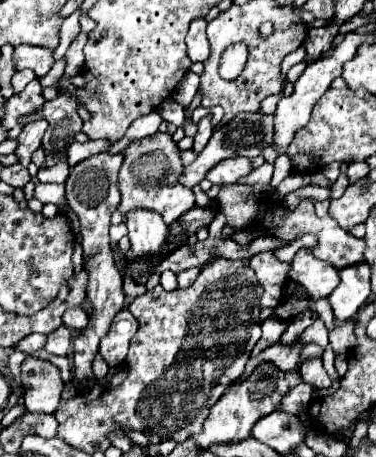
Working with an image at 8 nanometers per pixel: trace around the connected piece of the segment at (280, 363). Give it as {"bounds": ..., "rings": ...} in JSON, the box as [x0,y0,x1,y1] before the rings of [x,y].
{"bounds":[239,342,301,382],"rings":[[[295,342],[293,346],[281,346],[281,344],[273,344],[267,350],[263,350],[263,354],[251,358],[245,366],[243,376],[239,378],[239,382],[243,382],[259,364],[263,362],[271,362],[275,368],[279,370],[295,370],[297,362],[299,362],[299,354],[301,354],[301,346]]]}

